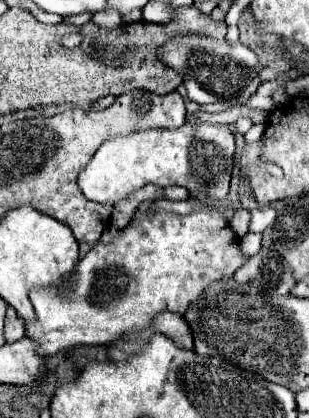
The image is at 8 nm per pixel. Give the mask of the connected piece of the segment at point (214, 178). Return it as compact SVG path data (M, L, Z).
M185 123L179 129L147 129L139 133L131 133L127 137L117 137L105 141L99 151L93 155L89 165L81 171L79 175L79 187L81 191L89 197L89 201L95 203L119 203L133 191L153 183L159 187L169 187L169 185L181 185L189 191L199 191L209 195L209 199L221 201L229 193L229 179L231 179L231 169L233 169L233 157L235 157L235 137L233 129L229 125L219 125L219 123Z

